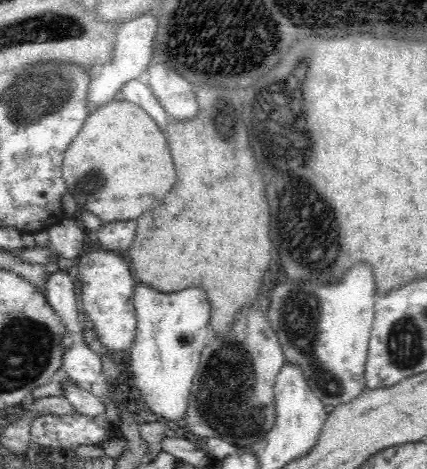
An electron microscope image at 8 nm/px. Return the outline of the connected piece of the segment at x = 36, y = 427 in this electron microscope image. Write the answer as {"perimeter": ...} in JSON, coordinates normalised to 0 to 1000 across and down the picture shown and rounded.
{"perimeter":[[[176,878],[171,885],[98,885],[70,902],[73,942],[91,957],[138,955],[169,966],[190,949],[230,949],[267,910],[246,883],[211,891]]]}

